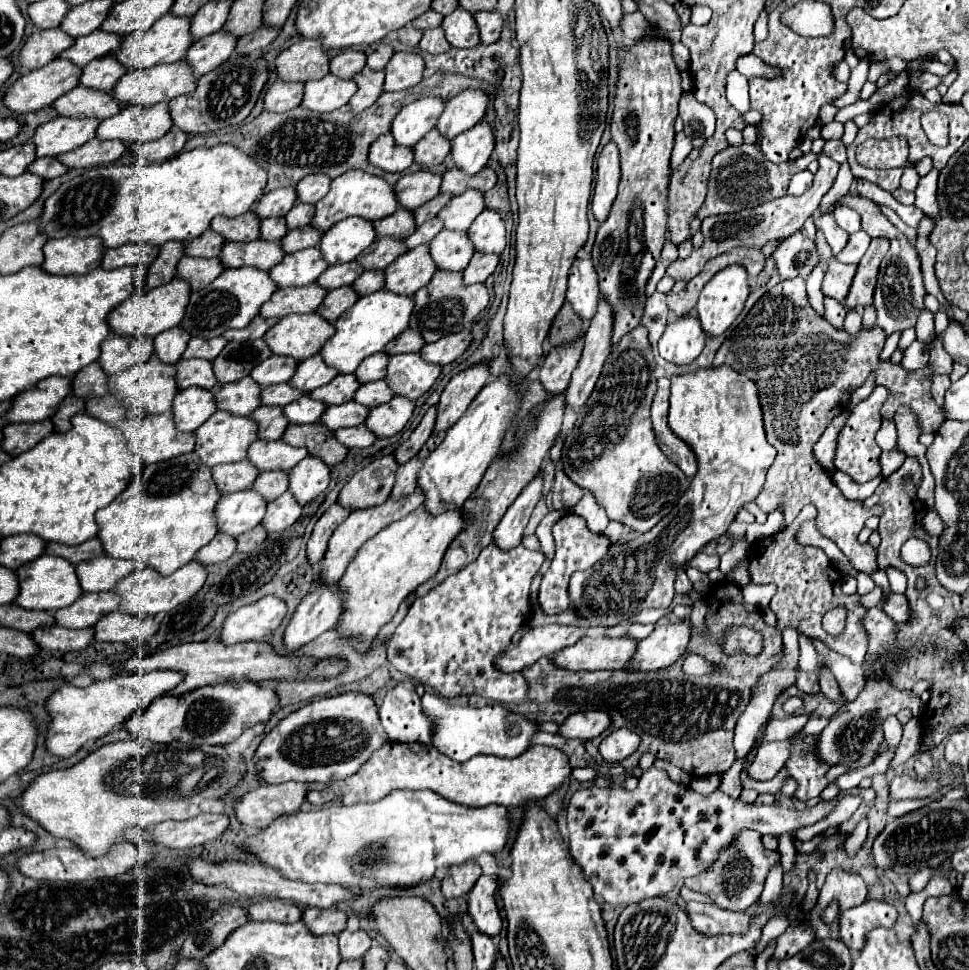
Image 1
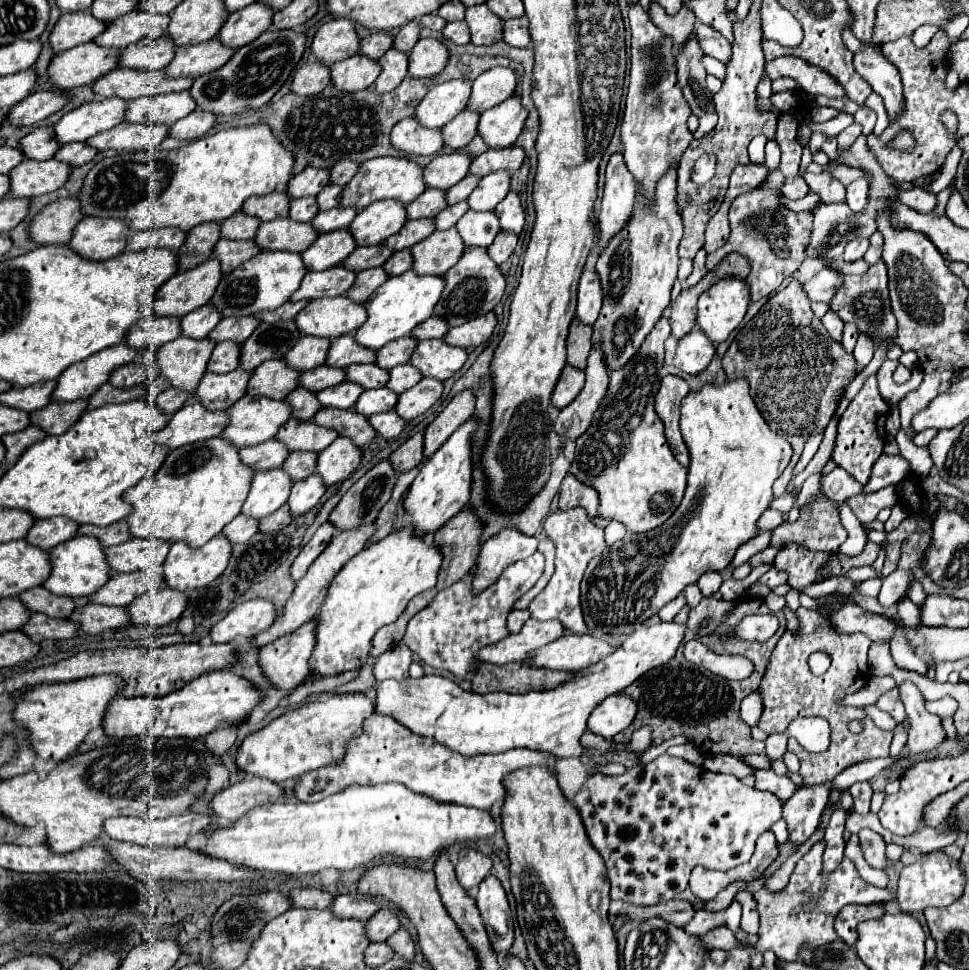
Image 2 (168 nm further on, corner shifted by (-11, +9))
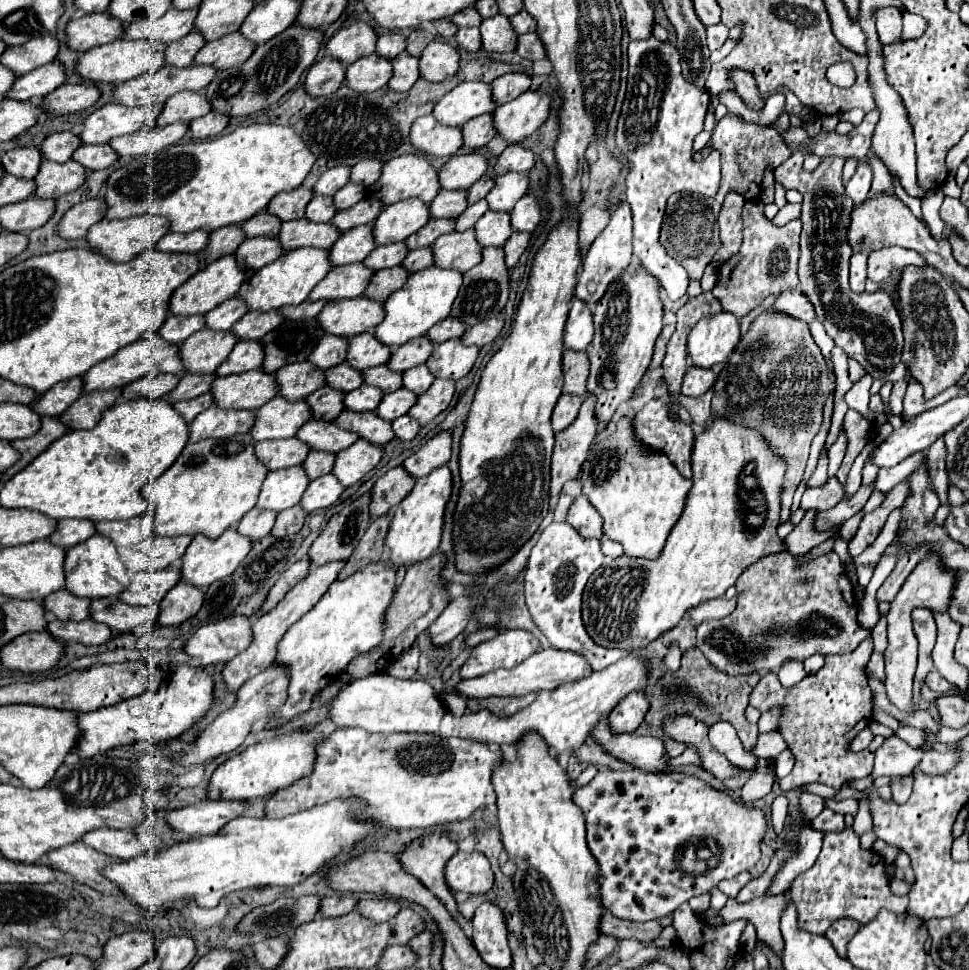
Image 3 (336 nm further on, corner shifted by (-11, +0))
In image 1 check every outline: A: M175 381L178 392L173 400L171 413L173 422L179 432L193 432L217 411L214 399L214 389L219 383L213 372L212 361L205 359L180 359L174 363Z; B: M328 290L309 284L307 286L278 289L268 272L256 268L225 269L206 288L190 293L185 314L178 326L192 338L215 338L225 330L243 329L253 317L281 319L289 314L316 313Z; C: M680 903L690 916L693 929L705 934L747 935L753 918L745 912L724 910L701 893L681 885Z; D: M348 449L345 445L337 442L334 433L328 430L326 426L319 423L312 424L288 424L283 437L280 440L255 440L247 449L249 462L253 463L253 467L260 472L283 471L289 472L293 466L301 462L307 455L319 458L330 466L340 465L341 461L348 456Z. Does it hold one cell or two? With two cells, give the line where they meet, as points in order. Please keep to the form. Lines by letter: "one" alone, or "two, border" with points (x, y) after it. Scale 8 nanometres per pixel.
A: two, border (178, 390), (197, 385), (213, 391)
B: two, border (277, 288), (258, 309), (258, 314)
C: two, border (708, 902), (692, 900), (681, 904)
D: two, border (280, 439), (289, 445), (304, 447), (309, 454)

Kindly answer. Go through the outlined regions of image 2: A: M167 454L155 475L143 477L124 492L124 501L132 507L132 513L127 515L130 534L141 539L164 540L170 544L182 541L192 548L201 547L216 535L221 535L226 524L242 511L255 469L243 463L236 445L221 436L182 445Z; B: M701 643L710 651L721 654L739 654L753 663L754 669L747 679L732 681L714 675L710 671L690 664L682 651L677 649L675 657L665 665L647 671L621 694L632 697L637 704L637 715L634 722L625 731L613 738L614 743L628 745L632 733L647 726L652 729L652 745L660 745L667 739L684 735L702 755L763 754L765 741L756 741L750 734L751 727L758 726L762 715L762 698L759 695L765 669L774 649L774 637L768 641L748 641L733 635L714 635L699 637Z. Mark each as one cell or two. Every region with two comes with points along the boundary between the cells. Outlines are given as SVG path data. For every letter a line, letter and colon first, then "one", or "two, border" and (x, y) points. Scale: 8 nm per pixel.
A: one
B: two, border (758, 690), (748, 694), (739, 704), (739, 716), (750, 727)

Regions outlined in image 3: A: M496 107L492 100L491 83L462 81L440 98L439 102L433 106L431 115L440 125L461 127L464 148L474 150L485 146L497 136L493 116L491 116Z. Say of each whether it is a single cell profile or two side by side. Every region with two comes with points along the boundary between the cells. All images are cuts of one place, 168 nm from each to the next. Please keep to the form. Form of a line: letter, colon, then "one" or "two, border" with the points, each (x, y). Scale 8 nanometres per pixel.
A: two, border (490, 113), (485, 112), (475, 115), (461, 127)

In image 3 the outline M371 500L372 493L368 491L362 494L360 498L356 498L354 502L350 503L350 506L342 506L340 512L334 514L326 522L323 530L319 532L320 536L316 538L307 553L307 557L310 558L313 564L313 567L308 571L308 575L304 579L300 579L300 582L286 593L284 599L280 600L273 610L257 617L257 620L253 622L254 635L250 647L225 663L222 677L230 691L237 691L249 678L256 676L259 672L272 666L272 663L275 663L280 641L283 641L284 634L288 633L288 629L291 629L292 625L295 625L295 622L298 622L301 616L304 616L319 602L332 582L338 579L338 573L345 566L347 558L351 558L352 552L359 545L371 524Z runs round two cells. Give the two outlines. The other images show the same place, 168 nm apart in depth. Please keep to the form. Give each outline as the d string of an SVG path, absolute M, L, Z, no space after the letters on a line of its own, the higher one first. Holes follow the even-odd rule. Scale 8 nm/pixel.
M368 491L350 506L342 506L340 512L326 522L307 553L313 567L351 558L371 524L371 500L372 493Z
M339 560L311 567L308 575L304 579L300 579L300 582L286 593L284 599L280 600L273 610L257 617L257 620L253 622L254 635L250 647L224 665L222 672L223 682L226 683L230 691L237 691L249 678L256 676L259 672L272 666L272 663L275 663L280 641L283 641L284 634L288 633L288 629L291 629L292 625L295 625L295 622L298 622L301 616L304 616L319 602L321 596L325 594L332 582L338 579L338 573L340 573L346 562L347 560Z

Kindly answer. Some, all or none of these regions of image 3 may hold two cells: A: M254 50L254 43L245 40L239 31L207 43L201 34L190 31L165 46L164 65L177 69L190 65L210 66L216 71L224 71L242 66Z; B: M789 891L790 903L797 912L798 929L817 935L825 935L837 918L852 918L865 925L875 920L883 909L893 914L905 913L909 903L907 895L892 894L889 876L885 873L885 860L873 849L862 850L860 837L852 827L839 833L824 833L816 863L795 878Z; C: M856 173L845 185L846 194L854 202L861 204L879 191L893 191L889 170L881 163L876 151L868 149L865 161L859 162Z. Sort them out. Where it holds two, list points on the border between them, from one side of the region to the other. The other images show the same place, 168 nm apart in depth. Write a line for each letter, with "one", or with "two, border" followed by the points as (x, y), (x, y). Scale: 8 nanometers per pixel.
A: two, border (206, 43), (193, 55), (193, 64)
B: one
C: two, border (866, 160), (872, 173), (872, 181), (868, 193), (870, 197)

